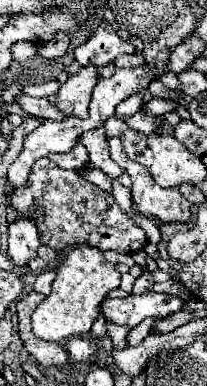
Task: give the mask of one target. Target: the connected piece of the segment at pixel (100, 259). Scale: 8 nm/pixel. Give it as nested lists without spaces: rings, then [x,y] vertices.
[[[78,245],[56,267],[50,295],[32,313],[32,331],[44,341],[66,341],[74,335],[88,333],[100,315],[100,303],[108,291],[120,287],[120,273],[104,259],[104,253],[90,245]]]

